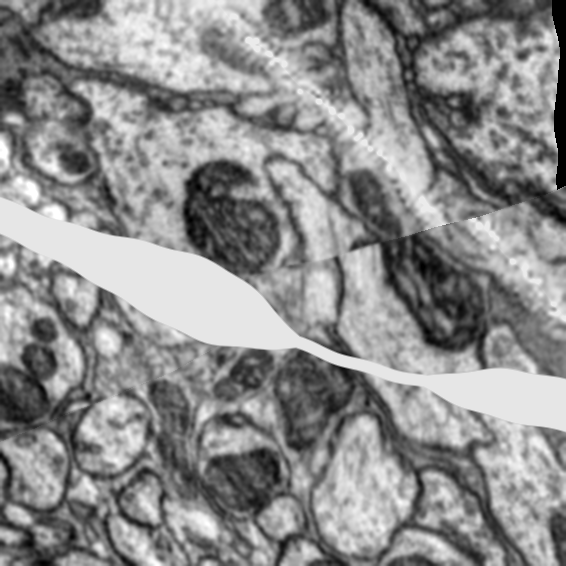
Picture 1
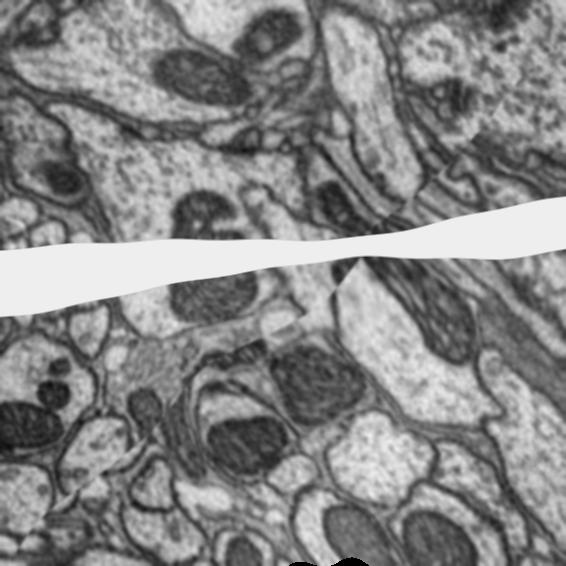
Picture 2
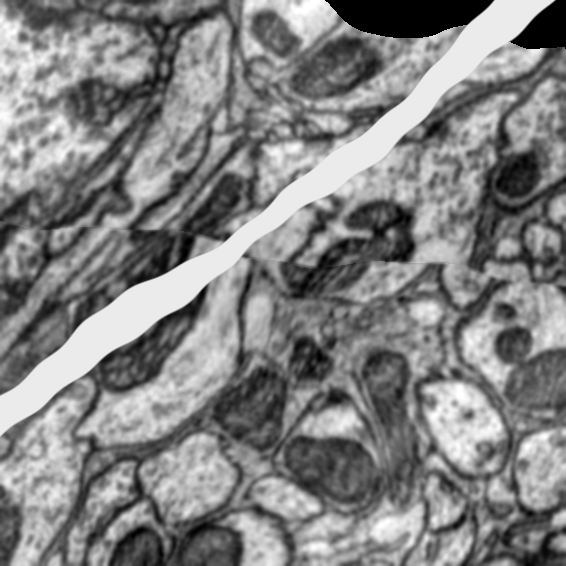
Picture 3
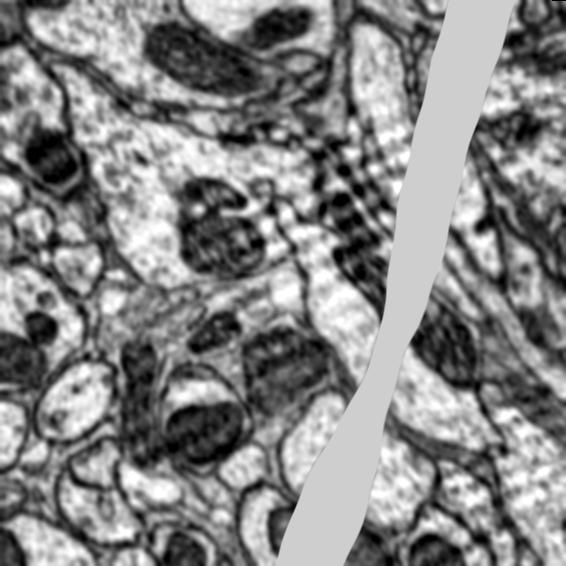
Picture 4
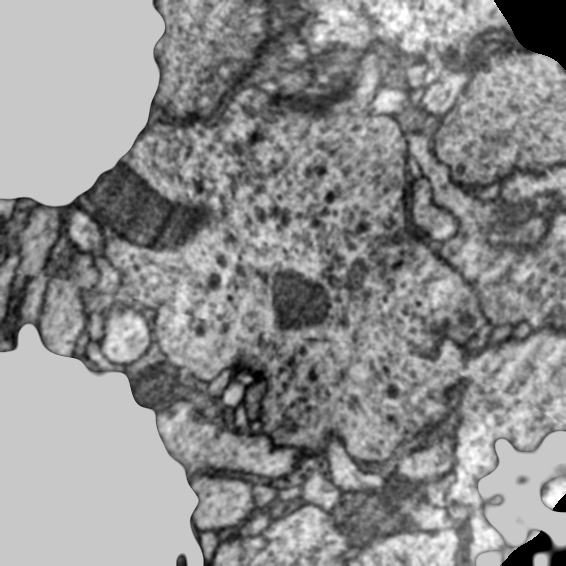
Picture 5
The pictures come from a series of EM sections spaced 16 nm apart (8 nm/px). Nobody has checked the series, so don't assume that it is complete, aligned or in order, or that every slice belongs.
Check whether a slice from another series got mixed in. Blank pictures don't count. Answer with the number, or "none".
5

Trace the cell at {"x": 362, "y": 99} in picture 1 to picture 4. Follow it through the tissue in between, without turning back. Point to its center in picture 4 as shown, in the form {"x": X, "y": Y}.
{"x": 396, "y": 158}

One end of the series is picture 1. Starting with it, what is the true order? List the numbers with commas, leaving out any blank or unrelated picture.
1, 2, 3, 4

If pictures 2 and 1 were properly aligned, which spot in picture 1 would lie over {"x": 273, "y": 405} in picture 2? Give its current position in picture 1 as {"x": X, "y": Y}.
{"x": 272, "y": 430}

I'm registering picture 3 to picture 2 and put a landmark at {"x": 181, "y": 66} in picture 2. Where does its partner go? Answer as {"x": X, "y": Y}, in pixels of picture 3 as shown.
{"x": 347, "y": 57}

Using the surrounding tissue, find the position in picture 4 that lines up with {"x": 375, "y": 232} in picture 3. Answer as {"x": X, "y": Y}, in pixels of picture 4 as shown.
{"x": 215, "y": 209}

